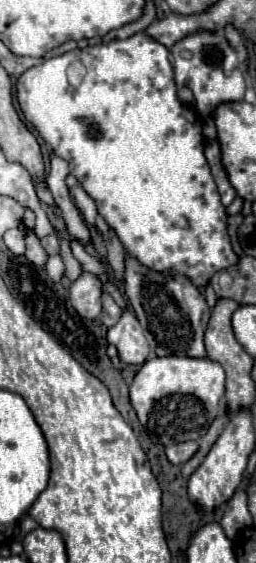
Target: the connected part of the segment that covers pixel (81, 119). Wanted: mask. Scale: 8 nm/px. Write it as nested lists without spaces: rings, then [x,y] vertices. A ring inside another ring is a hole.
[[[138,32],[126,40],[112,40],[108,44],[70,50],[62,56],[48,58],[42,64],[26,70],[18,78],[16,96],[18,96],[20,108],[22,108],[24,116],[28,118],[28,122],[32,122],[36,126],[36,130],[40,132],[40,136],[44,138],[44,142],[48,142],[52,146],[52,150],[70,164],[70,172],[74,176],[78,176],[78,180],[82,180],[82,184],[86,184],[86,192],[90,192],[90,196],[94,196],[94,202],[98,204],[98,212],[104,216],[104,220],[110,224],[110,228],[116,230],[126,252],[130,252],[134,258],[142,260],[142,264],[146,264],[148,268],[158,268],[160,272],[166,272],[166,268],[174,268],[174,272],[182,272],[184,276],[190,276],[190,280],[194,280],[194,284],[206,286],[214,272],[218,272],[222,268],[230,268],[238,262],[238,256],[232,252],[230,238],[226,232],[226,218],[228,216],[226,216],[224,206],[220,204],[220,196],[218,196],[214,178],[212,178],[208,162],[204,158],[202,126],[200,126],[198,118],[194,116],[194,112],[188,106],[184,106],[176,96],[174,72],[172,72],[172,66],[168,60],[166,46],[158,44],[156,40],[150,40],[150,36],[146,36],[146,32]]]

